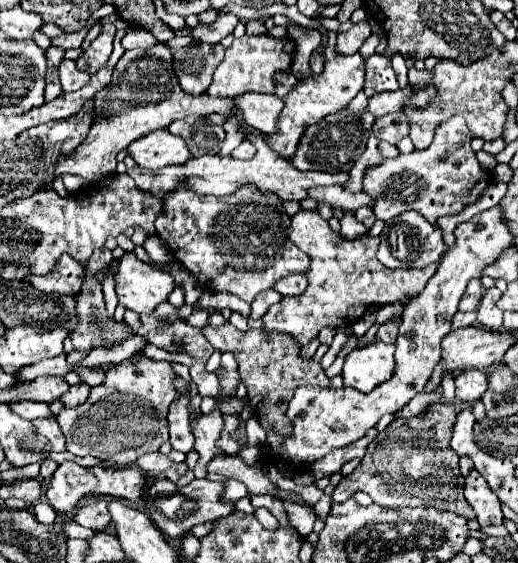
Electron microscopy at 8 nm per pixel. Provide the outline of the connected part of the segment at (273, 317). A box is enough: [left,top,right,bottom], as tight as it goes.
[263,209,437,347]

